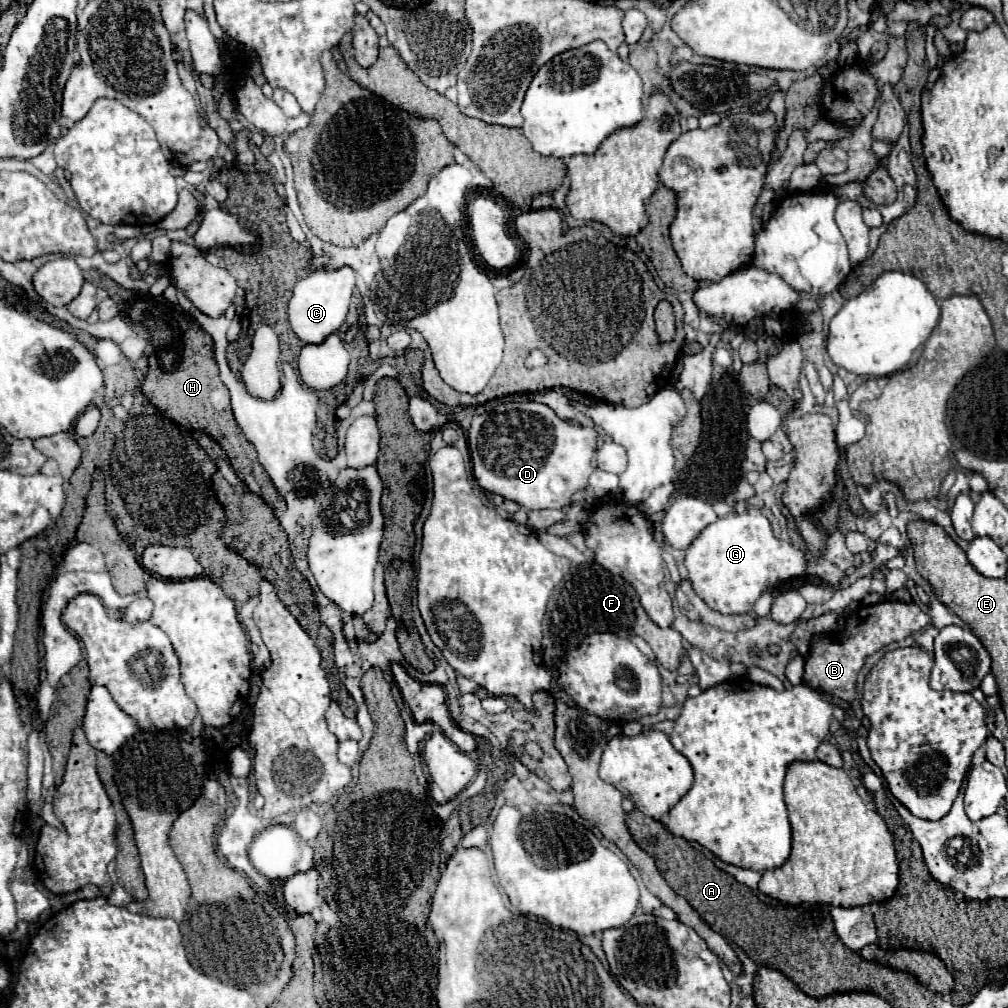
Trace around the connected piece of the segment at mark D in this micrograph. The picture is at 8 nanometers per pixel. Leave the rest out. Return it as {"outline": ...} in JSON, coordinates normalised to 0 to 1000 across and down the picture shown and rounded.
{"outline":[[[501,399],[491,407],[475,411],[467,417],[463,442],[469,458],[469,470],[481,488],[495,490],[521,502],[523,506],[559,506],[564,502],[566,492],[584,480],[584,472],[590,466],[586,454],[592,446],[592,429],[584,423],[570,423],[563,417],[557,417],[545,403],[537,399]]]}

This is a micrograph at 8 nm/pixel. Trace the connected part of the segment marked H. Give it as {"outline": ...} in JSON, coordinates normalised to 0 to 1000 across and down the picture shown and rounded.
{"outline":[[[189,321],[189,323],[191,325],[184,331],[184,351],[182,351],[180,365],[174,369],[164,369],[164,367],[158,367],[156,361],[154,363],[150,361],[146,373],[140,381],[140,387],[146,393],[146,397],[162,413],[168,413],[180,425],[197,427],[197,429],[207,431],[211,437],[215,437],[219,440],[219,444],[223,446],[223,450],[227,452],[227,458],[229,458],[233,470],[247,482],[247,486],[251,490],[257,490],[277,512],[285,504],[283,496],[275,488],[273,480],[267,476],[265,468],[261,466],[261,462],[255,456],[253,444],[239,431],[239,427],[229,411],[227,387],[223,385],[223,381],[217,375],[217,365],[215,365],[215,359],[211,353],[211,337],[207,337],[207,331],[197,321]]]}

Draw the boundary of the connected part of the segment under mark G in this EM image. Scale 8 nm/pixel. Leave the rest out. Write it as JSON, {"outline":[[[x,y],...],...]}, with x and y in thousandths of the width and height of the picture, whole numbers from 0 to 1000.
{"outline":[[[731,498],[721,512],[703,520],[688,536],[682,544],[680,562],[688,585],[703,603],[715,609],[739,609],[761,583],[801,569],[799,550],[783,538],[771,536],[765,518],[755,510],[755,504],[741,498]]]}

